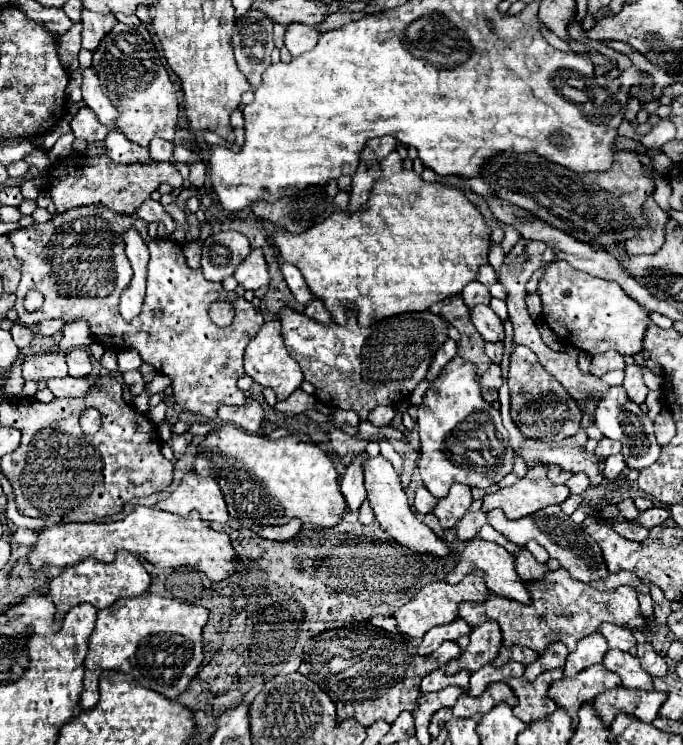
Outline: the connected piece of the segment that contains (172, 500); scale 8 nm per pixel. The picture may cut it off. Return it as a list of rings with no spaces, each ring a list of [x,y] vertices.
[[[194,470],[184,474],[180,486],[156,506],[178,516],[188,516],[192,510],[196,510],[204,520],[214,520],[220,524],[228,520],[226,502],[218,482],[210,476],[204,478]]]

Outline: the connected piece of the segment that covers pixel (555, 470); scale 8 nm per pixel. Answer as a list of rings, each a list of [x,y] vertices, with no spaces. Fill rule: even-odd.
[[[548,466],[548,478],[554,482],[554,484],[564,484],[572,474],[568,470],[562,470],[560,466]]]

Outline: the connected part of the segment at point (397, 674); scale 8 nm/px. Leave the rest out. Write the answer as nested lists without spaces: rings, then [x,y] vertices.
[[[352,622],[310,638],[304,644],[298,670],[332,698],[340,722],[356,718],[362,726],[370,726],[376,720],[392,724],[404,710],[414,712],[420,696],[420,680],[436,668],[440,668],[436,656],[420,656],[418,646],[408,636],[376,628],[368,622]]]

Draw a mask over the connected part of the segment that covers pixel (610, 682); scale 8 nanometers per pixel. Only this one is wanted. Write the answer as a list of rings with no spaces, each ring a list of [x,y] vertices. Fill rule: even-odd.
[[[594,664],[582,672],[578,672],[574,678],[562,678],[556,680],[548,696],[558,704],[568,710],[572,716],[574,724],[578,722],[578,710],[584,702],[594,700],[596,694],[614,688],[620,684],[620,676],[616,672],[610,672],[604,668],[604,664]]]

